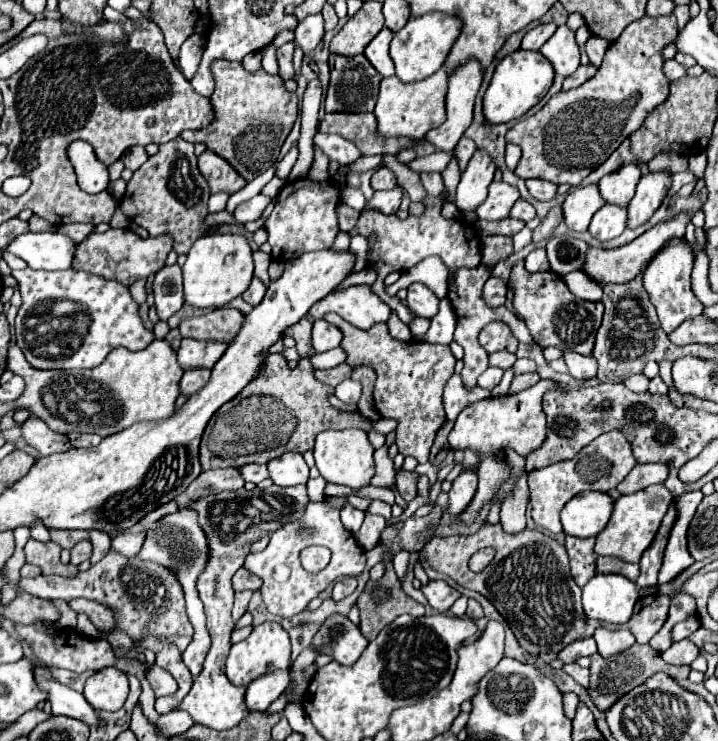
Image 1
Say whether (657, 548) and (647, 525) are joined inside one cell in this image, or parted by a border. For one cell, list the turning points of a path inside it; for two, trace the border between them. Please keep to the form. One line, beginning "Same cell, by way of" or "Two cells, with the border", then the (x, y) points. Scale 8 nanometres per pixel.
Two cells, with the border (639, 563), (645, 550), (653, 543), (669, 506), (674, 503)

